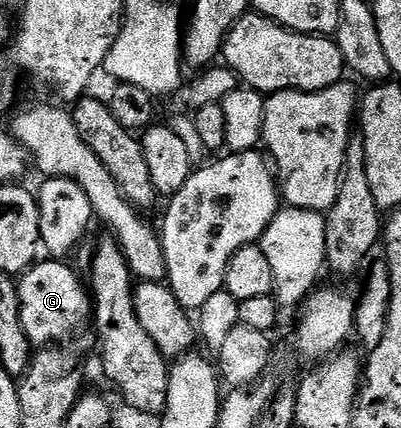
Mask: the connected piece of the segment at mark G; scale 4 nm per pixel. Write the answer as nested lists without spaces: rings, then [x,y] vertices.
[[[55,257],[44,258],[36,261],[31,267],[18,276],[19,297],[21,301],[21,329],[25,329],[25,337],[36,348],[42,349],[52,345],[63,345],[70,335],[83,331],[93,323],[93,300],[86,282],[79,280],[77,272],[73,271],[67,261],[60,261]]]

